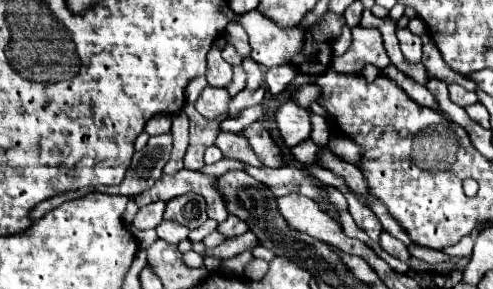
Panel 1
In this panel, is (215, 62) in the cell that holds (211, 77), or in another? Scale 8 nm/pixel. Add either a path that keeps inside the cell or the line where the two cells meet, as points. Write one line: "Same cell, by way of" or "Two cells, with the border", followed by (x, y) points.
Same cell, by way of (213, 70)

